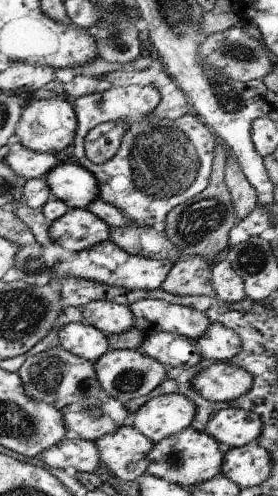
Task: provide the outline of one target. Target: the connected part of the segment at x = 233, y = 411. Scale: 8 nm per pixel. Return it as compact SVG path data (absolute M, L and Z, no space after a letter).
M232 404L210 418L204 432L212 436L223 448L237 448L257 441L261 431L262 423L256 412Z

